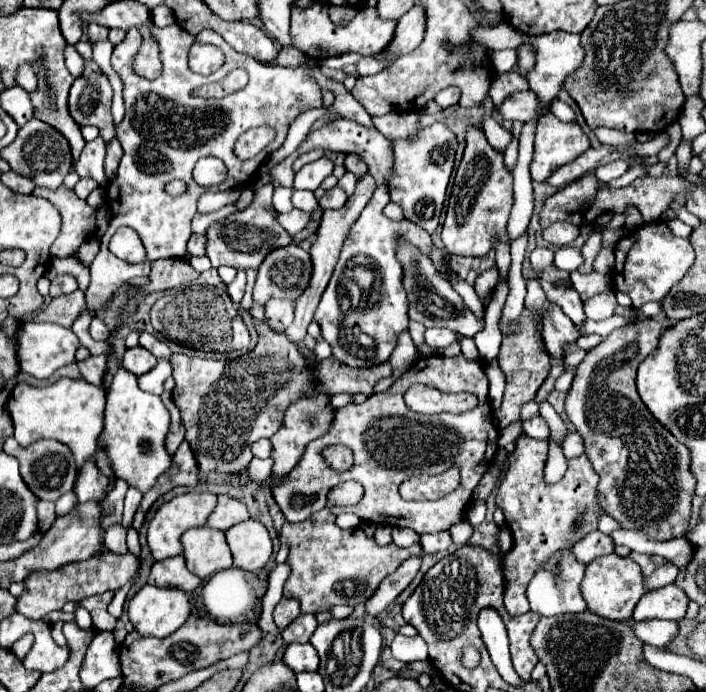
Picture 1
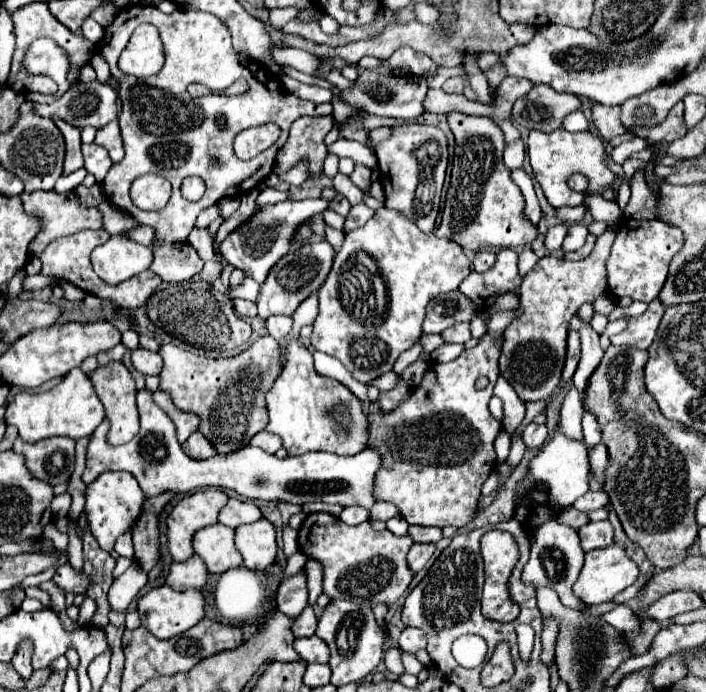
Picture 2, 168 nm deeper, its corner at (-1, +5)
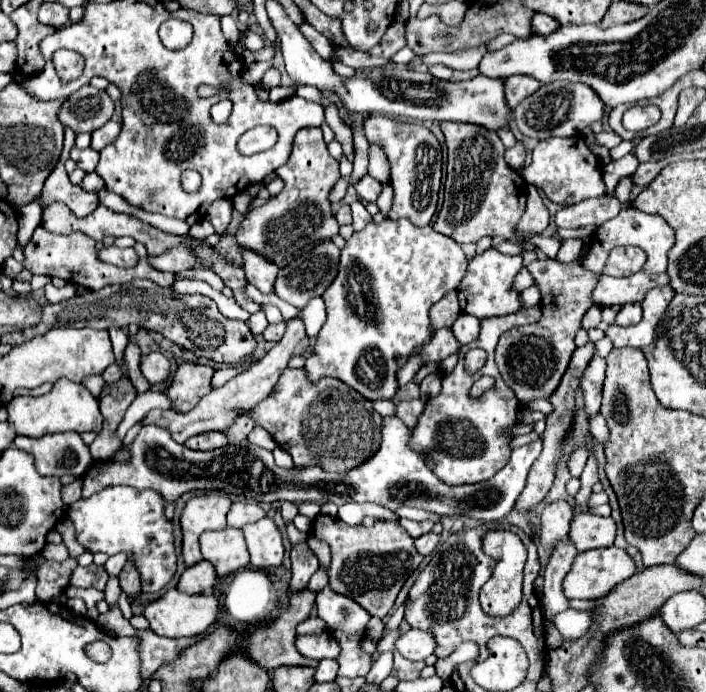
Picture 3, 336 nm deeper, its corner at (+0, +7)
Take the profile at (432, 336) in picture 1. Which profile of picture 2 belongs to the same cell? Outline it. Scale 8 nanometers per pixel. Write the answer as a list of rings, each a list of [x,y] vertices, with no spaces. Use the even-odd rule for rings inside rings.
[[[462,322],[462,324],[456,324],[456,326],[452,326],[452,328],[446,328],[446,330],[442,332],[442,338],[444,338],[446,342],[466,344],[466,342],[472,338],[472,334],[470,334],[470,324],[468,324],[468,322]]]

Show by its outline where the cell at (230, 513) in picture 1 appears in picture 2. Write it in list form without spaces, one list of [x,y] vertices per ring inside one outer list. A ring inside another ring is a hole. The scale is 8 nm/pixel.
[[[230,498],[228,504],[222,508],[218,522],[230,528],[238,528],[242,524],[250,524],[262,518],[262,512],[258,506],[250,500],[240,500],[240,498]]]

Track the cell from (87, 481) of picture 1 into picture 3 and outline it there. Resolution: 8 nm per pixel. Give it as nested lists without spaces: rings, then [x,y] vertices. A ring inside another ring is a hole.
[[[109,486],[91,498],[81,498],[67,508],[67,516],[75,524],[79,544],[89,552],[105,552],[109,556],[127,552],[133,556],[141,572],[143,592],[161,590],[177,570],[173,548],[173,526],[163,516],[163,502],[157,492],[135,490],[129,486]]]

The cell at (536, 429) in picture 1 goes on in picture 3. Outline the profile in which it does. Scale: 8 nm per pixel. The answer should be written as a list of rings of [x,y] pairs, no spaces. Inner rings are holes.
[[[385,416],[381,428],[381,446],[369,460],[365,460],[357,468],[351,468],[349,472],[325,472],[321,466],[281,468],[275,464],[269,450],[249,444],[249,440],[243,440],[239,446],[229,444],[225,448],[207,452],[189,450],[187,446],[177,444],[169,436],[167,428],[145,424],[141,428],[141,434],[137,434],[137,440],[125,446],[129,452],[127,460],[99,460],[89,468],[89,472],[85,472],[83,496],[89,498],[105,486],[123,484],[139,490],[155,490],[161,494],[165,504],[171,504],[189,490],[221,490],[267,504],[279,500],[289,500],[293,504],[333,502],[337,506],[343,506],[347,502],[375,502],[389,510],[397,510],[399,506],[413,506],[445,516],[467,516],[489,522],[503,518],[515,506],[515,500],[525,488],[525,478],[543,448],[543,438],[537,438],[513,450],[505,468],[501,468],[501,472],[497,472],[493,478],[481,484],[447,486],[441,484],[437,476],[425,466],[425,458],[407,446],[407,440],[409,428],[405,428],[405,424],[401,424],[397,416]]]

